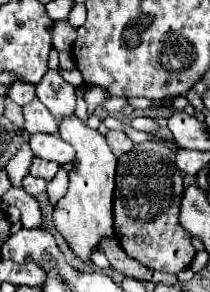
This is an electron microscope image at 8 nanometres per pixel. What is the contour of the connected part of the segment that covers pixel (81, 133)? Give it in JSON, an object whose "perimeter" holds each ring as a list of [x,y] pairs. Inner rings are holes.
{"perimeter":[[[68,114],[58,122],[60,136],[68,144],[74,146],[76,158],[74,168],[70,170],[70,188],[58,200],[54,208],[54,224],[56,230],[66,238],[74,254],[88,262],[90,252],[98,246],[102,236],[112,236],[112,196],[114,196],[114,174],[116,174],[116,156],[112,154],[106,138],[98,132],[88,128],[76,114]]]}

